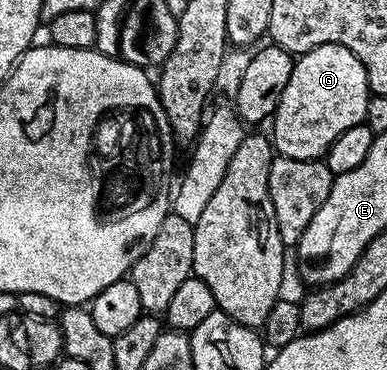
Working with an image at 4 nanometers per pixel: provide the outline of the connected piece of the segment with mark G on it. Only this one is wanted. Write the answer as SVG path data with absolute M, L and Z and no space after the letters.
M321 45L301 54L272 118L272 144L277 156L305 161L325 158L331 143L348 127L365 122L371 96L364 63L348 47Z

